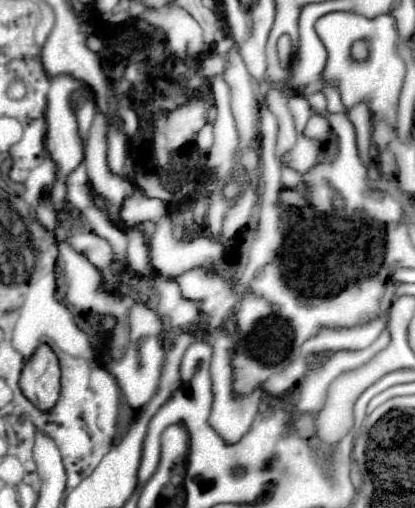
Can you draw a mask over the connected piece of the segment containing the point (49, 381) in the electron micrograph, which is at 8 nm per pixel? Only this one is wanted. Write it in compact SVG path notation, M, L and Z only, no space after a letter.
M41 344L33 356L25 360L19 386L37 408L47 410L53 408L59 398L59 376L55 352L47 344Z

